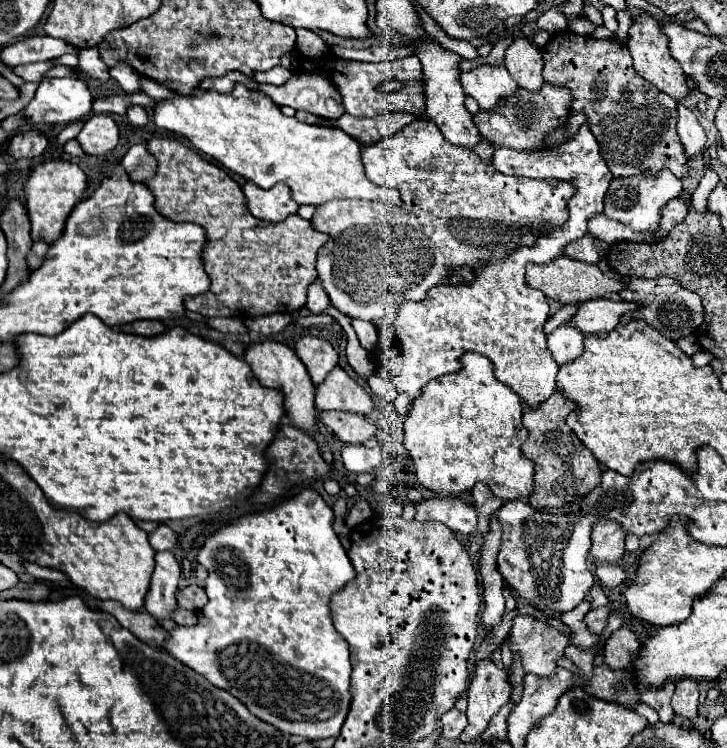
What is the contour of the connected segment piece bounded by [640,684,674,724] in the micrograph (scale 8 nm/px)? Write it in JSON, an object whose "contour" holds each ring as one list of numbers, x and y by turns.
{"contour":[[666,684,662,690,644,690,644,694,640,696,640,700,646,702,648,706,652,706,658,712,660,722,670,724,672,718,674,718,674,712,670,708,672,694,674,694,674,684]]}

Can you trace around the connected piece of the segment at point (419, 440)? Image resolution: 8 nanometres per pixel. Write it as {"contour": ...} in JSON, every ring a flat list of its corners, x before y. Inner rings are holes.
{"contour":[[468,352,462,358,460,372,440,376,424,386,422,396,412,404,404,420,404,448,414,462,416,478,424,488,442,496,460,496,472,490,476,482,484,482,500,500,528,498,534,490,534,462,522,456,522,444,528,438,528,430,522,424,522,400,494,378,488,358,476,352]]}

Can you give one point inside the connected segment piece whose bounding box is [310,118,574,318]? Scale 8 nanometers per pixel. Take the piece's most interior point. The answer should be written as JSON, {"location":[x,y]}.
{"location":[453,205]}

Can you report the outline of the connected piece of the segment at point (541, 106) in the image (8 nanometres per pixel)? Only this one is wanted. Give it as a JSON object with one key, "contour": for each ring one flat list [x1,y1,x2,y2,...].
{"contour":[[544,84,540,92,530,90,518,90,516,96,508,98,504,106,500,106,494,112,478,112,474,114,474,124,484,140,494,144,496,148,514,148,514,150,542,150,544,138,548,132,554,132,556,128,564,126,570,116,570,90,556,88,550,84]]}

